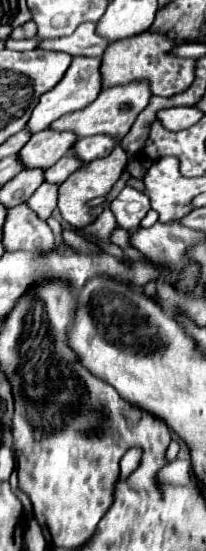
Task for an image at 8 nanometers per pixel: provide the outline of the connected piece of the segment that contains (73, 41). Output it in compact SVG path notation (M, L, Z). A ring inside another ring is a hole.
M87 22L87 24L81 24L71 36L41 40L37 48L55 50L55 52L67 52L71 56L101 58L105 48L107 48L107 42L103 42L103 38L99 38L95 34L95 24Z

